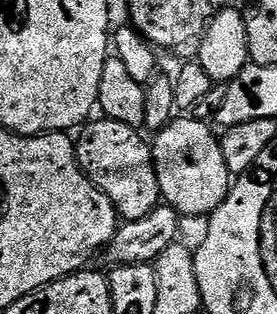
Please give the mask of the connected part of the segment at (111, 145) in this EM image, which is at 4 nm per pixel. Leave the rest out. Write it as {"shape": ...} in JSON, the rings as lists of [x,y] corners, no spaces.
{"shape":[[[93,118],[79,132],[80,139],[78,135],[75,140],[78,165],[88,176],[88,180],[99,191],[106,193],[106,197],[110,197],[117,216],[121,220],[146,217],[146,213],[150,213],[162,203],[156,167],[152,164],[152,149],[149,140],[144,140],[137,128],[122,125],[122,121],[96,118]]]}

